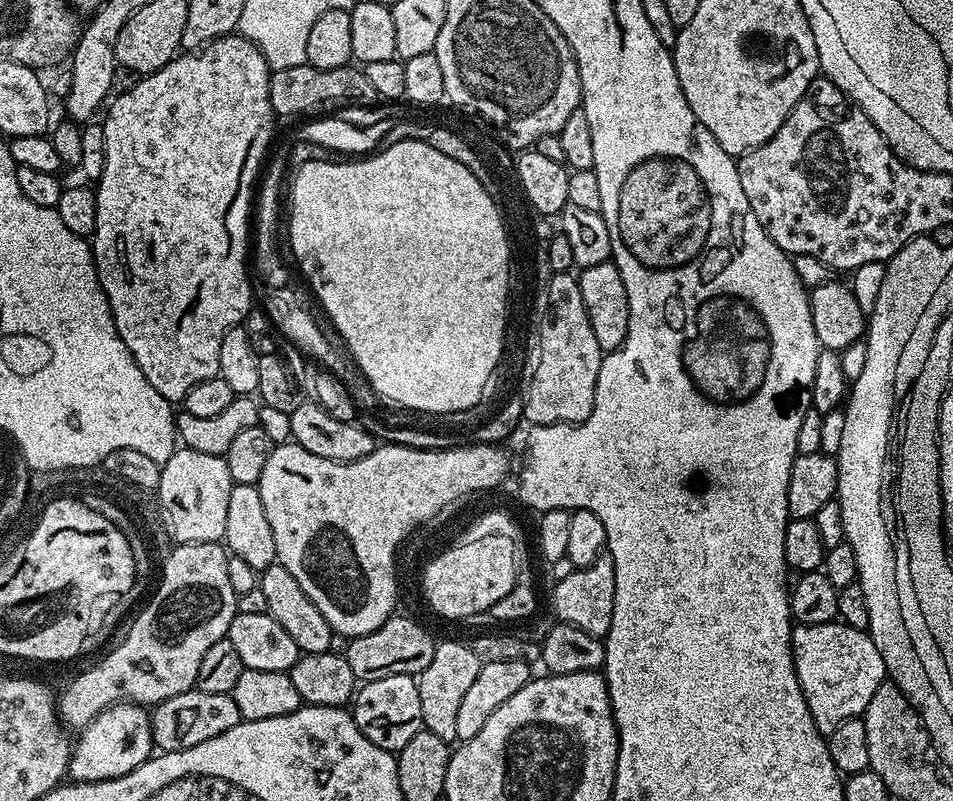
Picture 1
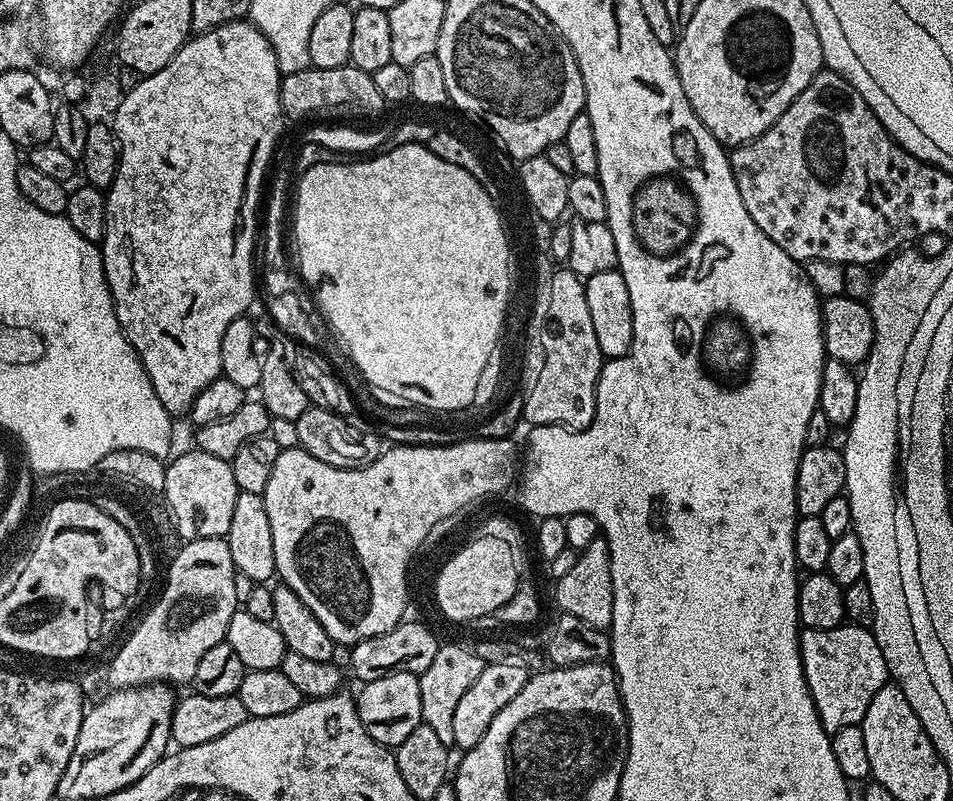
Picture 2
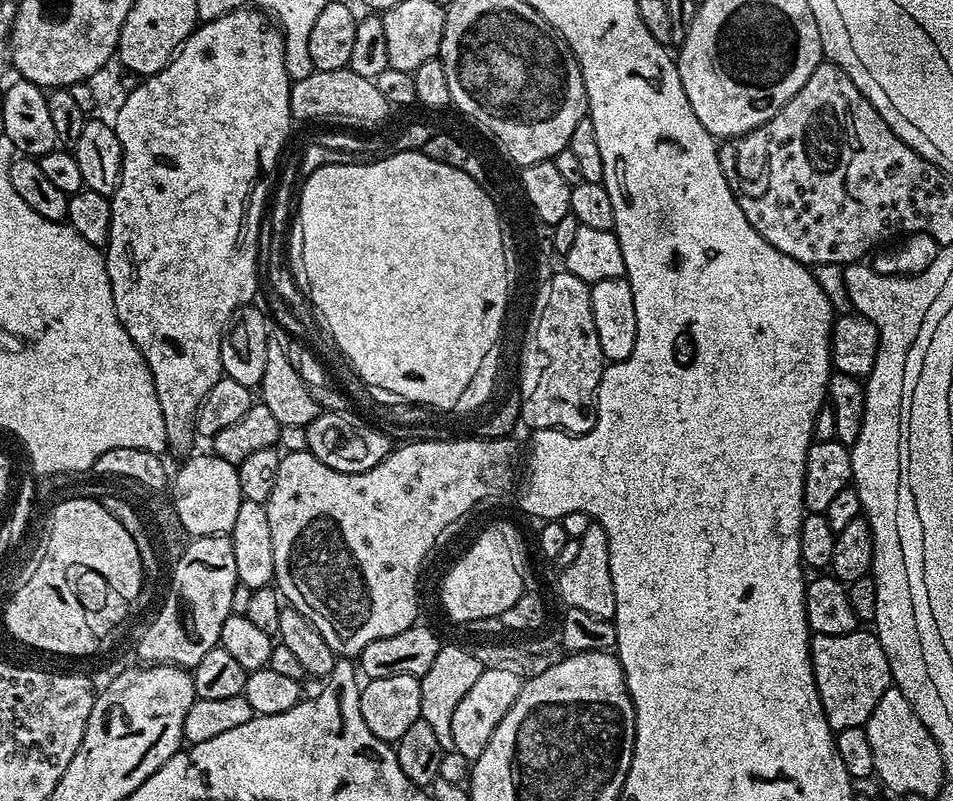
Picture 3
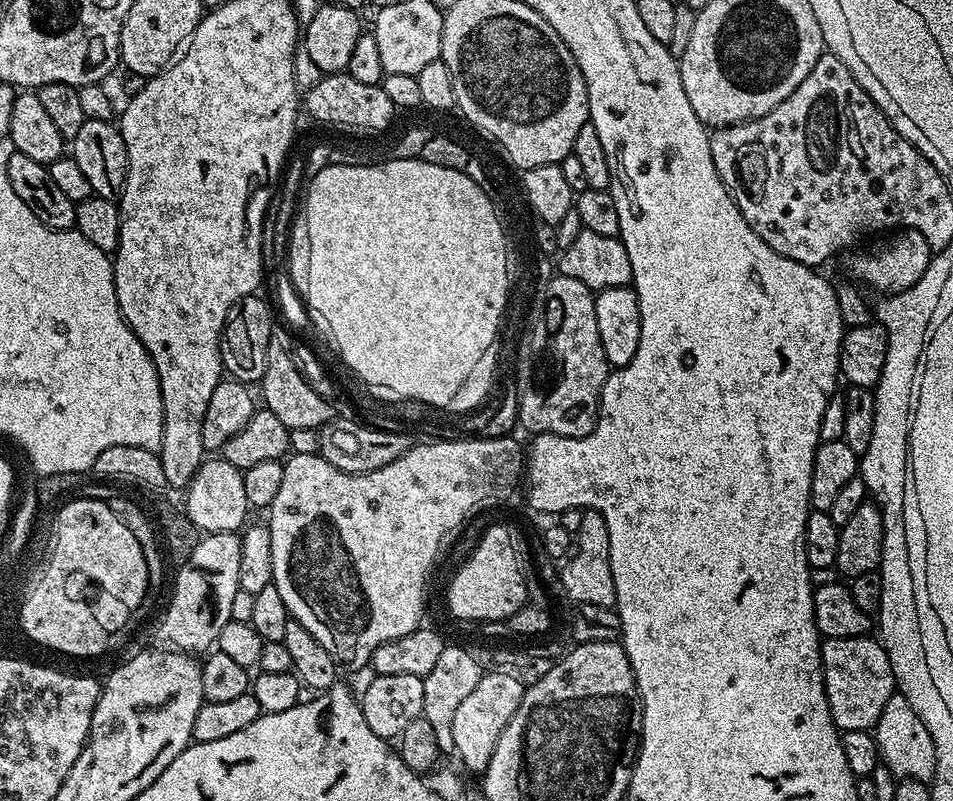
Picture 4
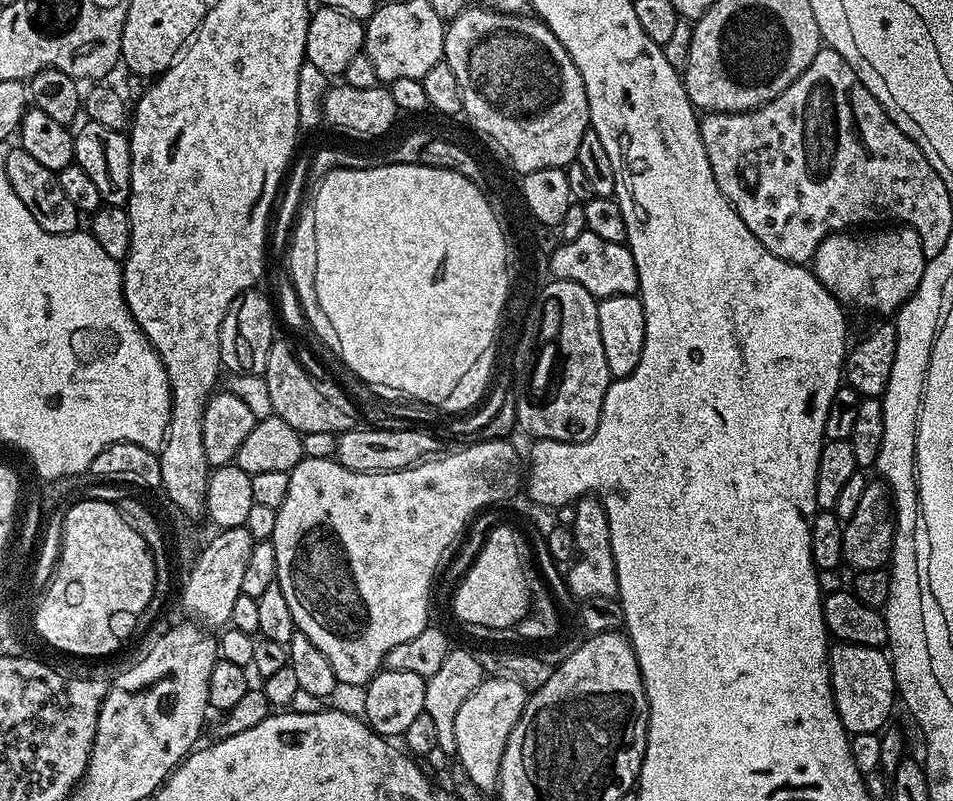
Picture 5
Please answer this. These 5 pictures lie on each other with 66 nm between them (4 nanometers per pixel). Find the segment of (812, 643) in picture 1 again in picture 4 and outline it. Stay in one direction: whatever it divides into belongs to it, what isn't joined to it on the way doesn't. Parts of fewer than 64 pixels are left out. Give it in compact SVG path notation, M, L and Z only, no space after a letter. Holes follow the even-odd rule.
M871 635L854 638L827 638L820 645L824 667L824 689L830 714L841 733L875 729L882 708L897 691L896 679L884 645Z

